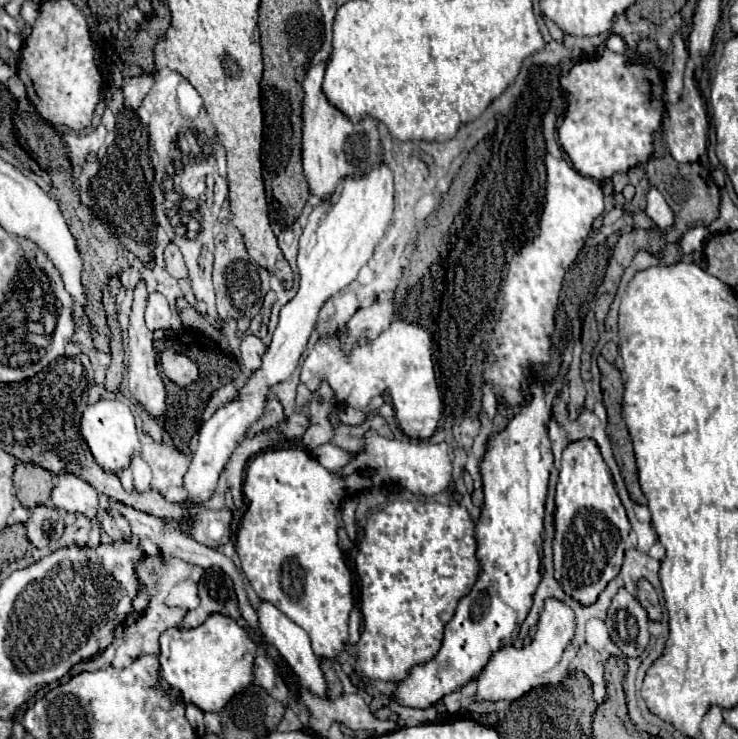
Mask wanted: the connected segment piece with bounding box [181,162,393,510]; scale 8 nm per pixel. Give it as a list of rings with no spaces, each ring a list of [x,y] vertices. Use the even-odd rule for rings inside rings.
[[[379,162],[365,176],[345,178],[329,202],[321,202],[313,208],[309,224],[305,226],[299,240],[299,290],[293,300],[289,300],[279,312],[279,324],[273,332],[273,340],[263,356],[263,364],[251,374],[247,384],[237,390],[235,398],[225,402],[209,420],[203,422],[199,430],[199,444],[193,454],[191,466],[183,478],[183,490],[187,492],[181,506],[195,508],[209,500],[217,488],[219,476],[233,454],[235,446],[245,438],[253,422],[257,422],[265,412],[267,392],[271,386],[287,380],[299,366],[299,358],[307,348],[307,340],[317,322],[321,306],[341,288],[349,286],[359,270],[373,256],[373,248],[381,240],[393,214],[393,172]]]

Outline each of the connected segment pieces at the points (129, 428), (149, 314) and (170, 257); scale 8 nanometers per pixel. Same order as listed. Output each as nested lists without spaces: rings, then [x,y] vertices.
[[[99,400],[93,406],[87,406],[87,410],[83,412],[83,418],[81,418],[81,434],[83,434],[85,442],[89,444],[91,454],[95,456],[97,464],[109,474],[119,476],[121,470],[129,468],[131,458],[135,454],[141,454],[141,444],[139,444],[133,414],[131,414],[129,406],[119,400]]]
[[[159,292],[149,294],[149,304],[145,310],[145,322],[149,330],[159,330],[159,328],[169,328],[171,324],[171,310],[167,304],[167,298]]]
[[[169,242],[163,256],[165,256],[165,268],[173,278],[187,278],[187,268],[185,268],[183,256],[181,256],[179,248],[173,242]]]

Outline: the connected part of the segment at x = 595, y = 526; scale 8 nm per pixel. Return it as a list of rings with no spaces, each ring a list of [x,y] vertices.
[[[593,438],[575,440],[563,450],[555,504],[555,578],[569,596],[589,606],[619,574],[625,540],[631,530],[625,508],[615,492],[613,476]]]

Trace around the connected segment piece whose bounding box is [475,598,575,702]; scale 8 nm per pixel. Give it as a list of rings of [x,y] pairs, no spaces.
[[[545,600],[541,612],[539,612],[539,622],[537,622],[537,632],[533,636],[533,642],[521,650],[515,650],[513,646],[503,646],[499,648],[487,666],[481,670],[477,676],[477,694],[475,700],[517,700],[531,688],[539,686],[543,682],[543,676],[551,672],[565,650],[565,646],[571,642],[575,634],[575,614],[573,610],[561,602],[561,600]]]

